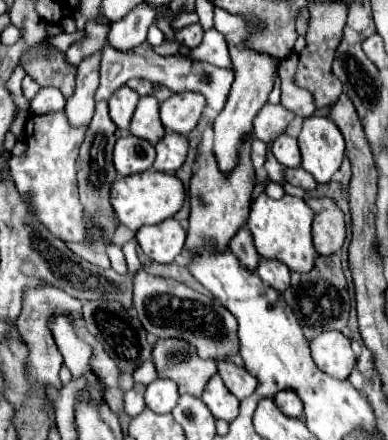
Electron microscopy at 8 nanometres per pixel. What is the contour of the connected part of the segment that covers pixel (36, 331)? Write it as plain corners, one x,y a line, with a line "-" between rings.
43,283
41,287
27,287
25,295
23,295
23,311
17,319
17,329
21,333
21,337
25,339
27,347
29,347
29,359
27,359
27,371
31,375
31,381
37,381
41,387
43,385
55,385
61,387
59,381
59,369
63,363
63,357
59,353
59,347
53,339
53,333
49,329
49,319
53,315
61,315
67,309
81,309
83,303
79,299
73,299
71,295
67,295
65,291

